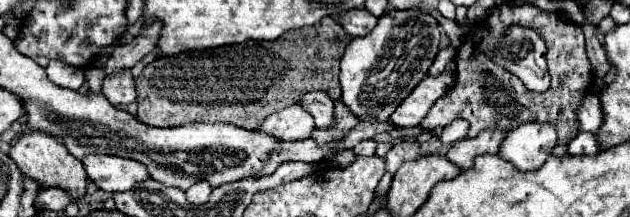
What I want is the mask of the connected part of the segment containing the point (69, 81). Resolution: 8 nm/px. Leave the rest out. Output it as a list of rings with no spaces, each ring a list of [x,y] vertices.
[[[50,60],[46,66],[46,74],[54,84],[74,88],[74,90],[80,88],[84,82],[84,74],[80,72],[80,68],[74,68],[62,60]]]

